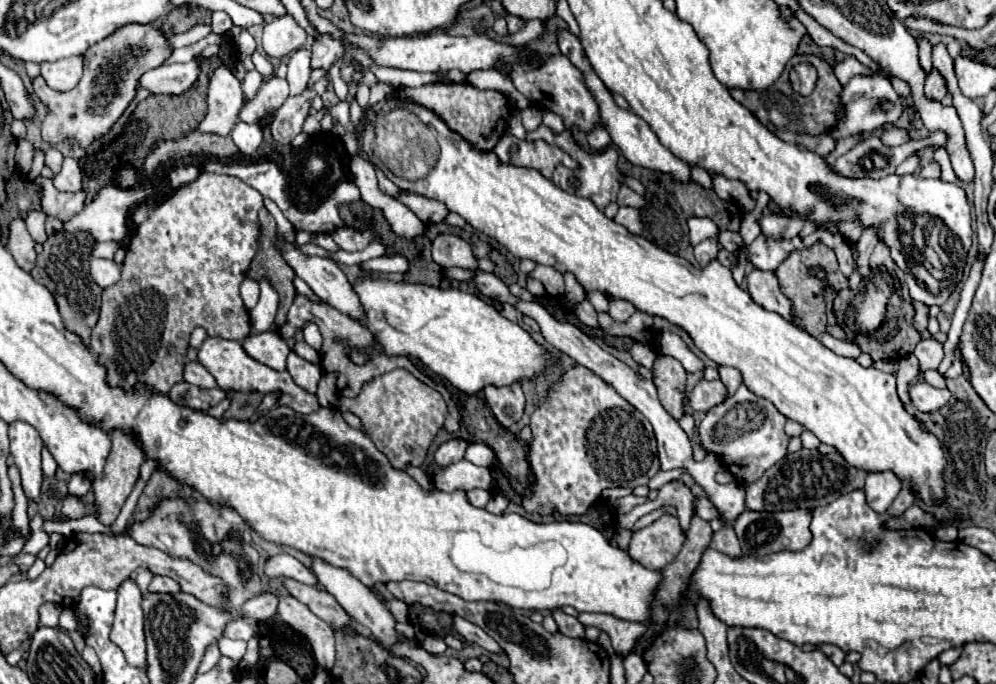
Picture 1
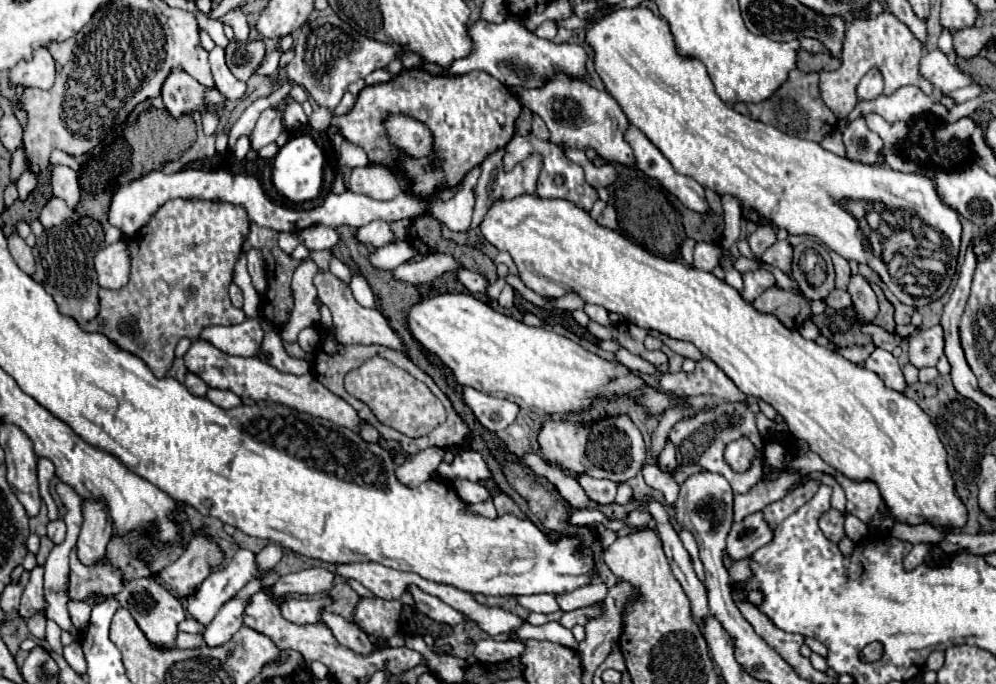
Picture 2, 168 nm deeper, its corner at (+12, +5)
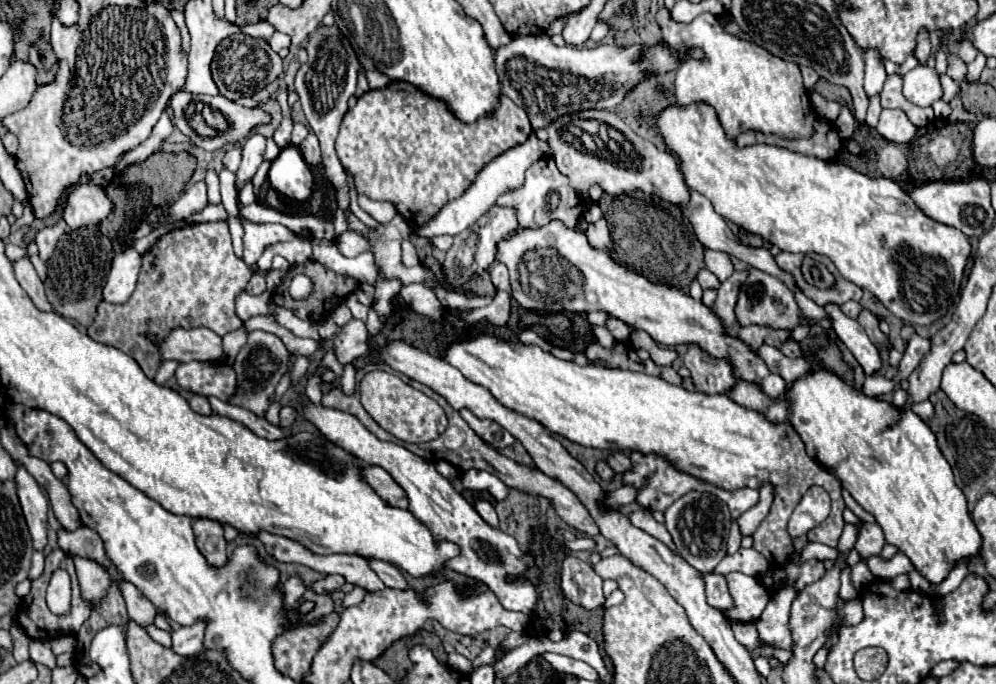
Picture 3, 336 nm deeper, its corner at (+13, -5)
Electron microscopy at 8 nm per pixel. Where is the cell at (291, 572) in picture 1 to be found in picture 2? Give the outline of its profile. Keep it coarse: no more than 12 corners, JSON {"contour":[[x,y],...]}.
{"contour":[[239,549],[187,597],[187,615],[207,627],[255,575]]}

